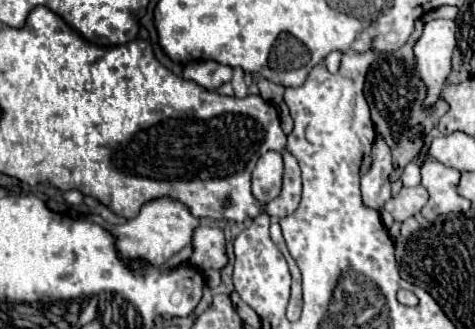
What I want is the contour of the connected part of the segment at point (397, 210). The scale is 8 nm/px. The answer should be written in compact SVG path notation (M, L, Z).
M418 185L418 187L412 187L412 189L408 189L408 187L402 187L400 189L400 193L390 201L390 209L392 209L392 215L394 215L394 219L396 221L406 221L408 217L412 217L412 215L416 215L416 197L418 197L418 213L420 213L420 209L426 205L426 201L428 201L428 193L426 193L426 189L422 187L422 185Z

